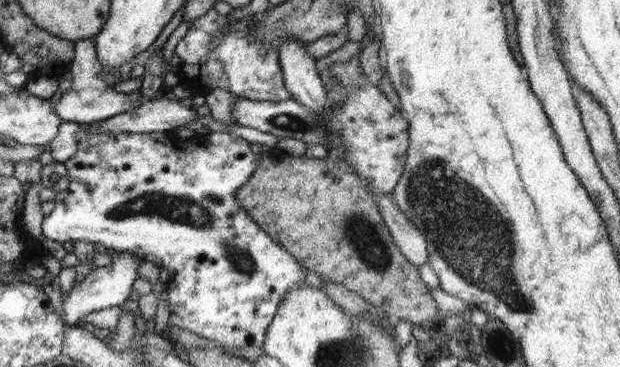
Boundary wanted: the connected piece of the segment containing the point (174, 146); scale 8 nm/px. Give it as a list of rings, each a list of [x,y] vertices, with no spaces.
[[[212,130],[205,137],[179,139],[169,132],[152,133],[130,133],[124,131],[91,131],[82,139],[78,139],[78,152],[63,165],[68,173],[68,188],[56,193],[55,207],[51,213],[44,216],[42,223],[42,235],[47,240],[65,241],[84,240],[87,242],[101,243],[109,248],[111,252],[132,252],[140,255],[142,259],[154,262],[160,267],[165,267],[170,276],[166,284],[168,291],[168,307],[170,310],[168,326],[181,327],[187,329],[214,345],[229,347],[229,349],[242,349],[249,345],[263,345],[266,330],[270,322],[274,319],[278,306],[282,304],[282,299],[286,293],[294,287],[300,287],[300,283],[306,283],[301,263],[285,247],[278,245],[268,234],[266,234],[246,215],[236,198],[238,190],[250,180],[250,176],[256,171],[258,155],[250,149],[250,143],[242,136],[227,131]]]

